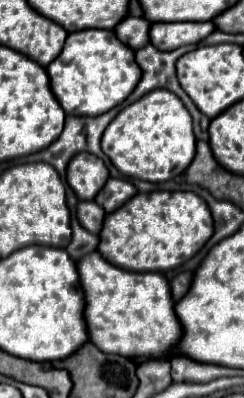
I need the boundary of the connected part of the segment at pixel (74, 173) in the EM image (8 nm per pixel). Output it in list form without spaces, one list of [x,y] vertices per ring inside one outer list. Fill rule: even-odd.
[[[88,152],[76,154],[68,162],[66,170],[66,180],[70,188],[76,192],[78,200],[94,200],[96,192],[108,180],[108,168],[104,166],[104,162]]]

